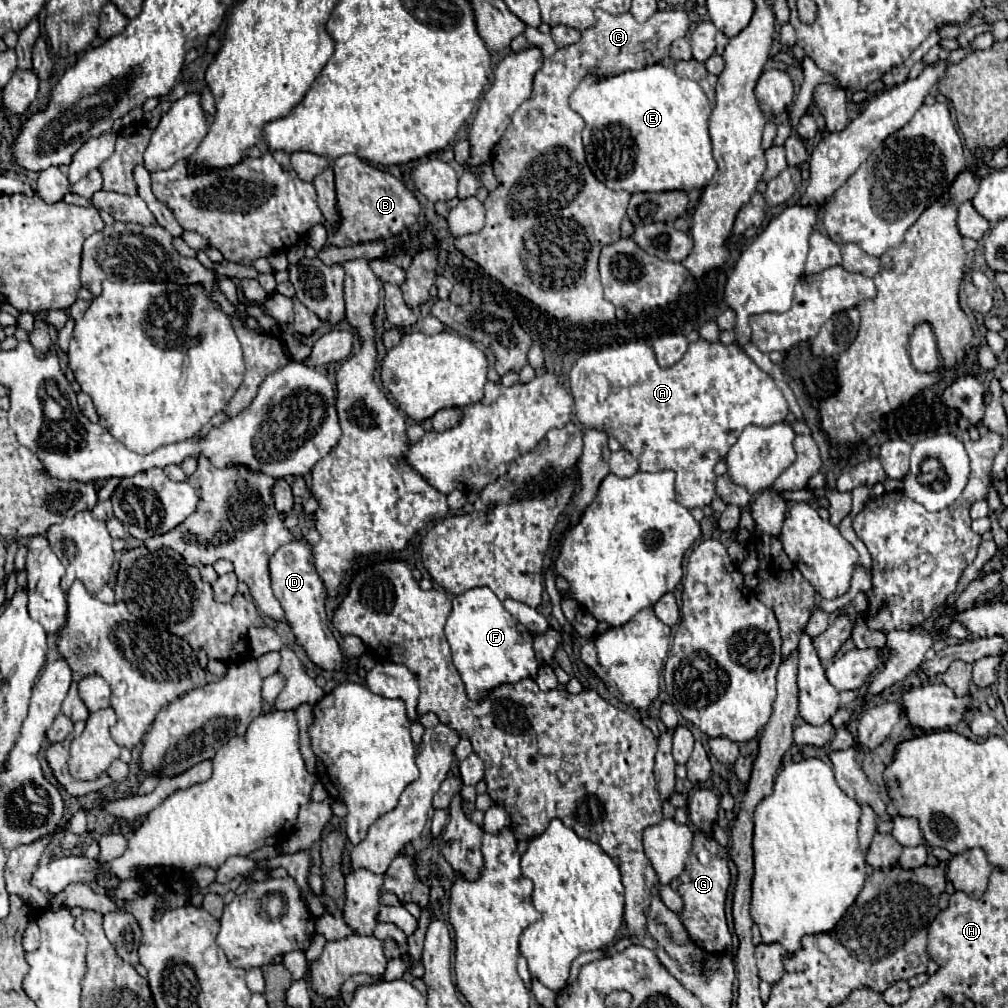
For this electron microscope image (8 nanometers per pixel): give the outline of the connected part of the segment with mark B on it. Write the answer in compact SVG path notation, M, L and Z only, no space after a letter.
M345 154L333 160L335 172L335 194L337 194L337 214L339 224L335 230L327 232L327 244L351 246L361 242L387 240L403 230L411 228L419 216L417 198L389 172L383 172L355 154Z

